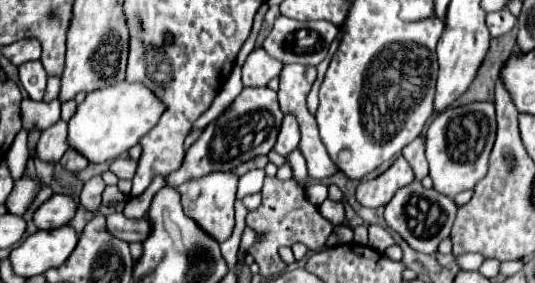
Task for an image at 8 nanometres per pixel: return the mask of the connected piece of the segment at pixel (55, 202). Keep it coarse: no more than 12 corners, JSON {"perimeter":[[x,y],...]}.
{"perimeter":[[55,193],[33,213],[37,229],[67,225],[77,205]]}

